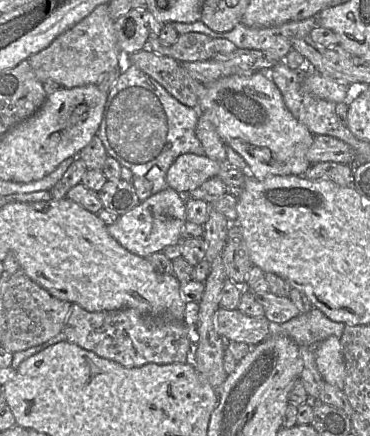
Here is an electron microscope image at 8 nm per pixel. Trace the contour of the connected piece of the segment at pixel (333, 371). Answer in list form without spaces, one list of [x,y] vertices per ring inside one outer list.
[[[329,336],[313,348],[317,370],[323,380],[341,390],[345,382],[345,362],[340,338]]]

